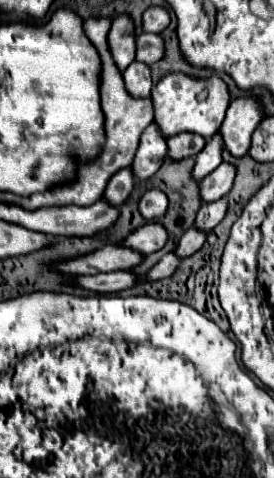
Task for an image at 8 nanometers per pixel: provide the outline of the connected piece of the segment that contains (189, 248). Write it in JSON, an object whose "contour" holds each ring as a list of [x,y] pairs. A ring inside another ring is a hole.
{"contour":[[[192,227],[190,231],[186,231],[186,235],[182,235],[176,253],[178,253],[180,257],[188,257],[188,255],[196,253],[196,251],[206,243],[206,237],[208,237],[208,231],[202,231],[202,229]]]}

